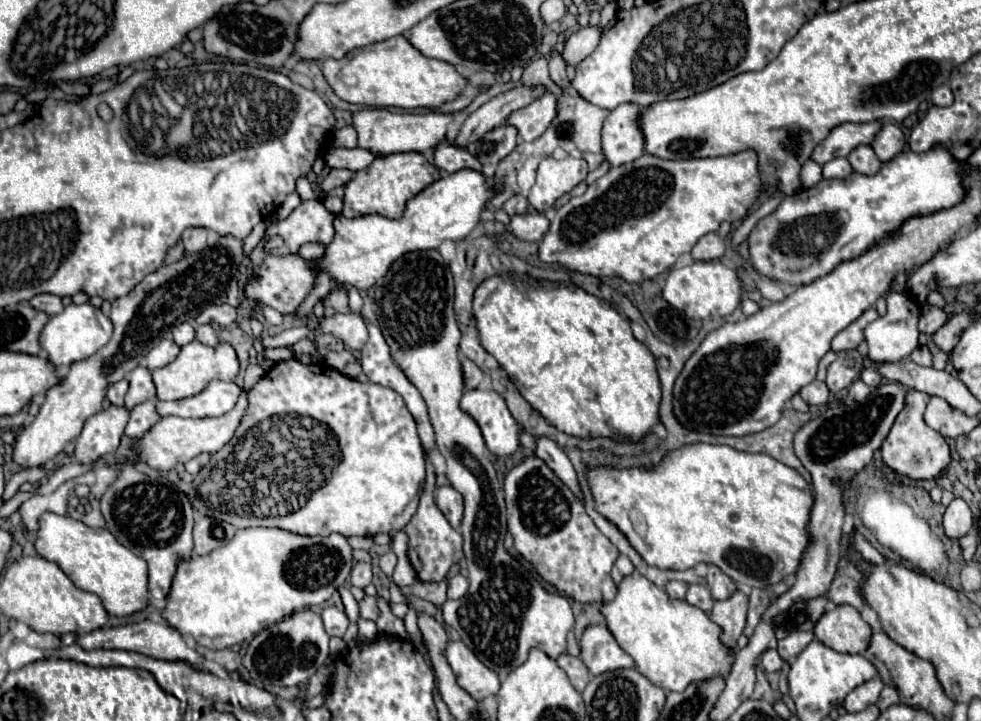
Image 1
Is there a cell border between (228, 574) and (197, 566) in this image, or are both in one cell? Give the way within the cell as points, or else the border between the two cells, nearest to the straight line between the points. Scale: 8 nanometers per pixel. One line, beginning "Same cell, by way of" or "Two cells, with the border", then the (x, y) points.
Same cell, by way of (212, 576)

